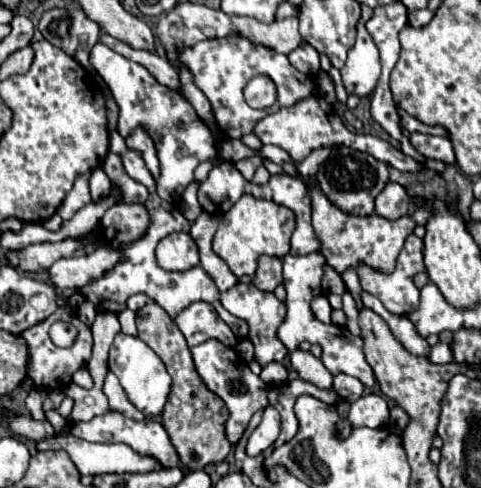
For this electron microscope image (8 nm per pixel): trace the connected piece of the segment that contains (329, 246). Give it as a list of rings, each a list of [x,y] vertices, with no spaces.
[[[314,182],[314,186],[310,188],[310,198],[312,198],[312,226],[322,242],[320,252],[324,254],[328,266],[332,266],[338,274],[344,274],[348,268],[358,268],[360,264],[366,264],[382,274],[394,272],[396,258],[406,238],[412,234],[416,226],[410,216],[402,216],[398,220],[386,220],[378,214],[372,216],[346,214],[326,198],[318,182]]]

